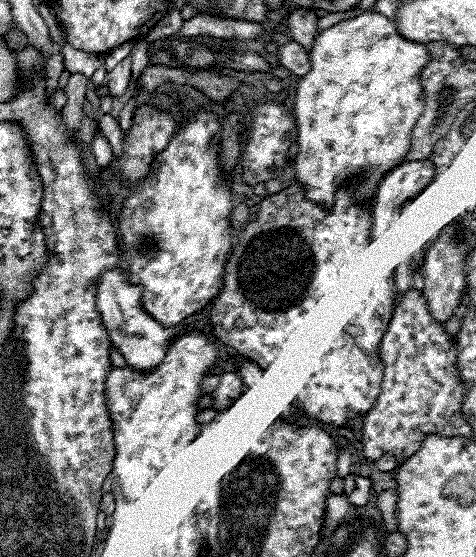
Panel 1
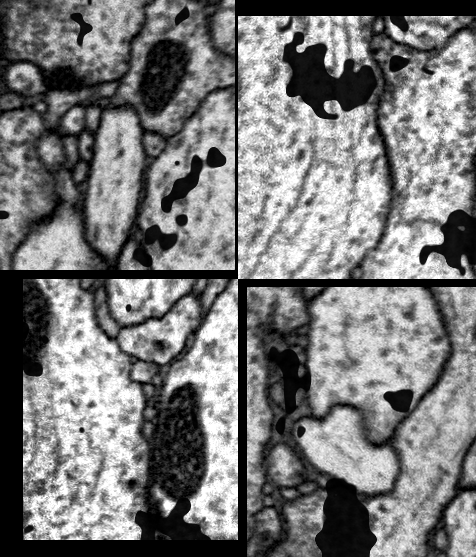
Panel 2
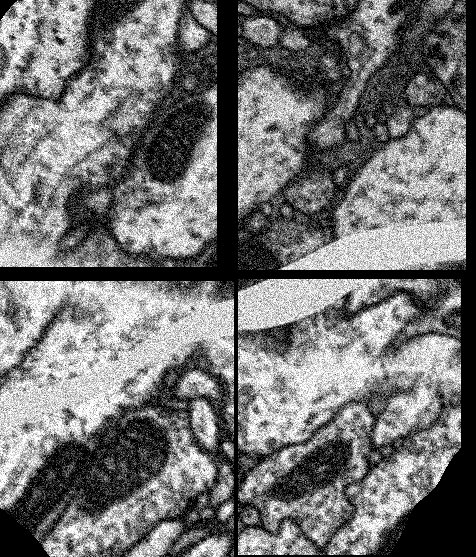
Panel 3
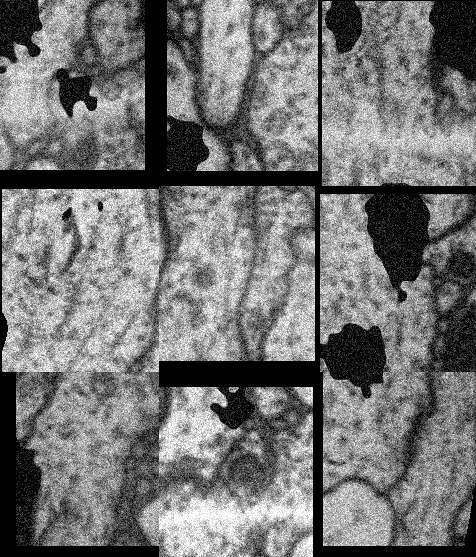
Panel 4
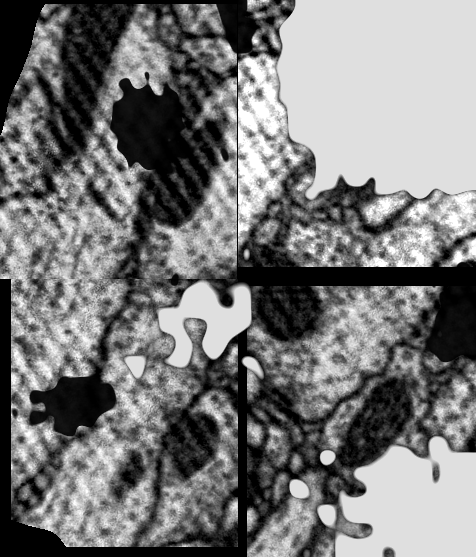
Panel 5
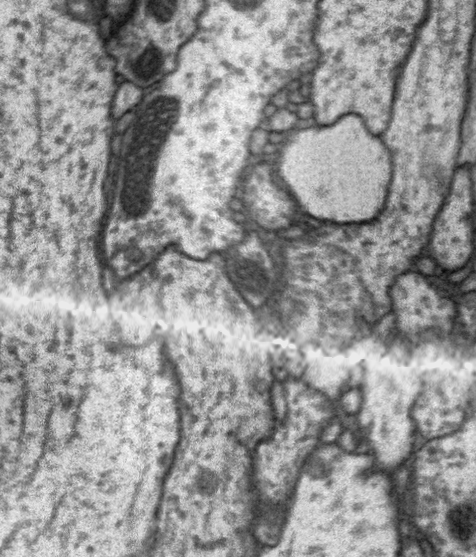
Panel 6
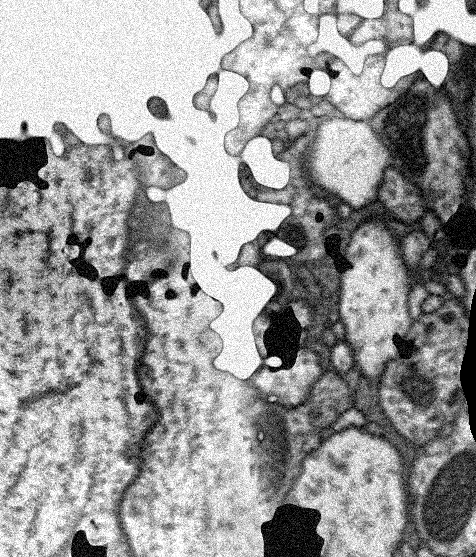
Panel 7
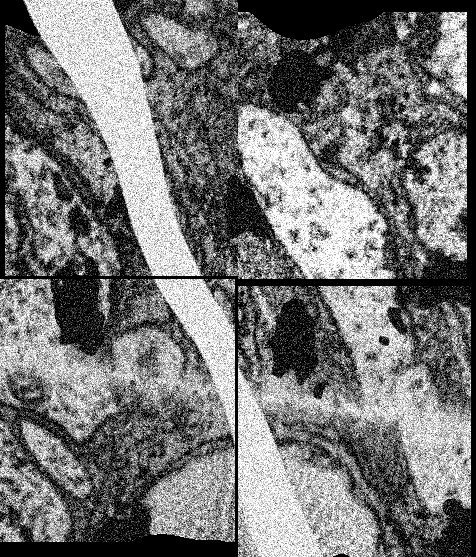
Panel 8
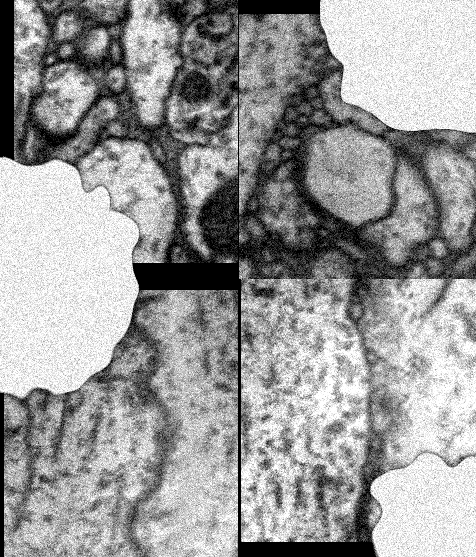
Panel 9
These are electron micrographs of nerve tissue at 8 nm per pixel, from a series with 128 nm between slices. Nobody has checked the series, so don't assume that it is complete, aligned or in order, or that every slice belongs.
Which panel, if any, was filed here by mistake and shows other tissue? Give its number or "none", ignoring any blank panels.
8

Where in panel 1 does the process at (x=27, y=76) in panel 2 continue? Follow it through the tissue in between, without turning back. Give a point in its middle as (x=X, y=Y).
(x=229, y=389)

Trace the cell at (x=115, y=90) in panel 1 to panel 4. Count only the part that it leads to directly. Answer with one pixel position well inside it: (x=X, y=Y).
(x=462, y=255)

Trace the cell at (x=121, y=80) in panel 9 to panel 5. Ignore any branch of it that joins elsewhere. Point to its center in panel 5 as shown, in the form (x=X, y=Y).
(x=282, y=480)

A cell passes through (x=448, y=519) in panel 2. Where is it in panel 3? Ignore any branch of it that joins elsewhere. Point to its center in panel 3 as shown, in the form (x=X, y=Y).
(x=403, y=414)

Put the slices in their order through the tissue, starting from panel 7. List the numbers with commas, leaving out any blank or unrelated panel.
7, 9, 6, 4, 2, 5, 3, 1

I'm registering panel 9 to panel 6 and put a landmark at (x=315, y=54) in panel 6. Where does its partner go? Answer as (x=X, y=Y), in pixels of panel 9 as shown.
(x=322, y=61)

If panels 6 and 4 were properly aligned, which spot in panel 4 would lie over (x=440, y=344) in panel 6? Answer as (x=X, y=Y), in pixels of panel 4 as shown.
(x=115, y=135)

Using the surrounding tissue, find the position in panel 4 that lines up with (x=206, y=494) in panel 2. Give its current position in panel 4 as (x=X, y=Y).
(x=167, y=440)

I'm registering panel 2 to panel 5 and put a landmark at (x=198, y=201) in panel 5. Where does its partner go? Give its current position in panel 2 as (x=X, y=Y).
(x=200, y=474)

